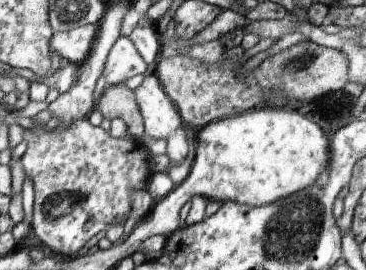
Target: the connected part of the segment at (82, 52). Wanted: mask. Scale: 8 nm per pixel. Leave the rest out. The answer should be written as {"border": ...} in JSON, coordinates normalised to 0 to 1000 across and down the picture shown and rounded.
{"border":[[[265,89],[216,96],[183,115],[148,115],[137,137],[137,189],[219,244],[249,189],[265,130]]]}

